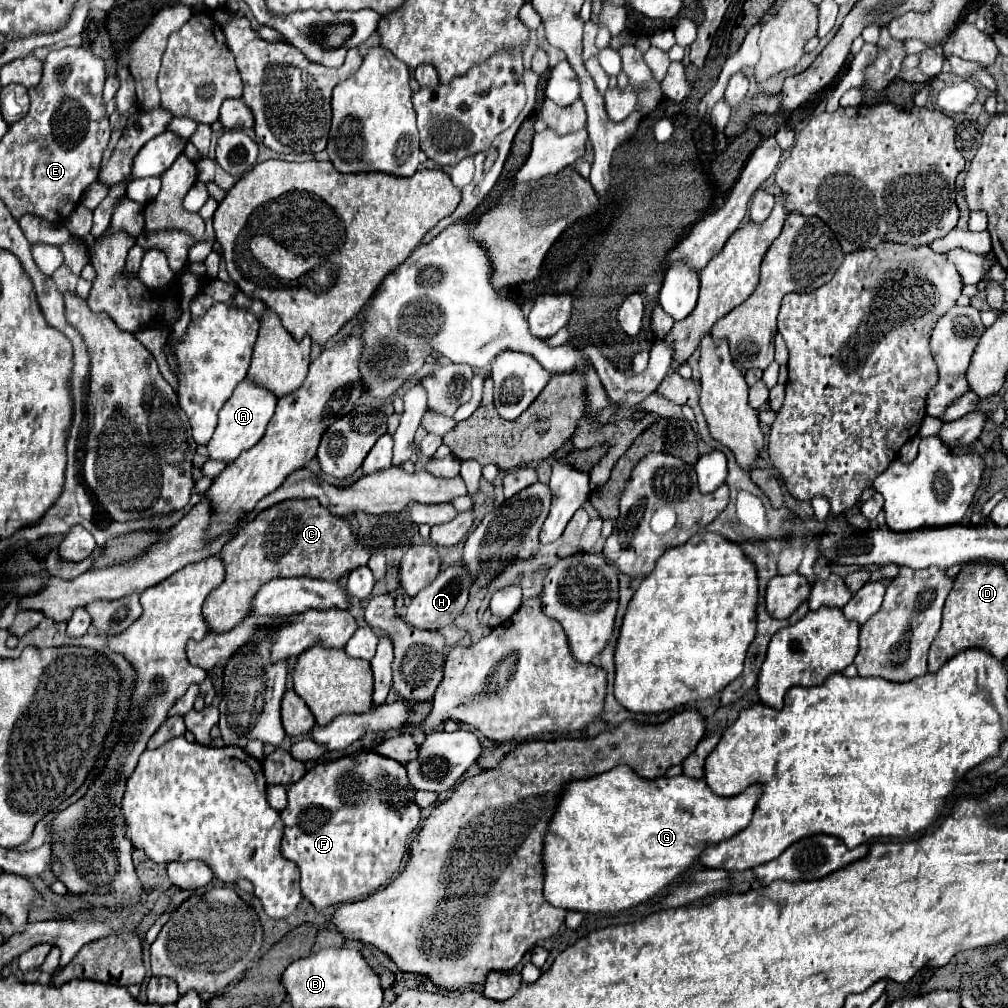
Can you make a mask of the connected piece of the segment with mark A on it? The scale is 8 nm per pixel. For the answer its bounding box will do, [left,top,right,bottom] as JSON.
[208,376,276,462]

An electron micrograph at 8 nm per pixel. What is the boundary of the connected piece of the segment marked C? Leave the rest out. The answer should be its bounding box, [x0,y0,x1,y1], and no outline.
[202,500,370,634]

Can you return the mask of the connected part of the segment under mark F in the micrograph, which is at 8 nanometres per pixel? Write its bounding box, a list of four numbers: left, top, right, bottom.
[280,750,420,910]

